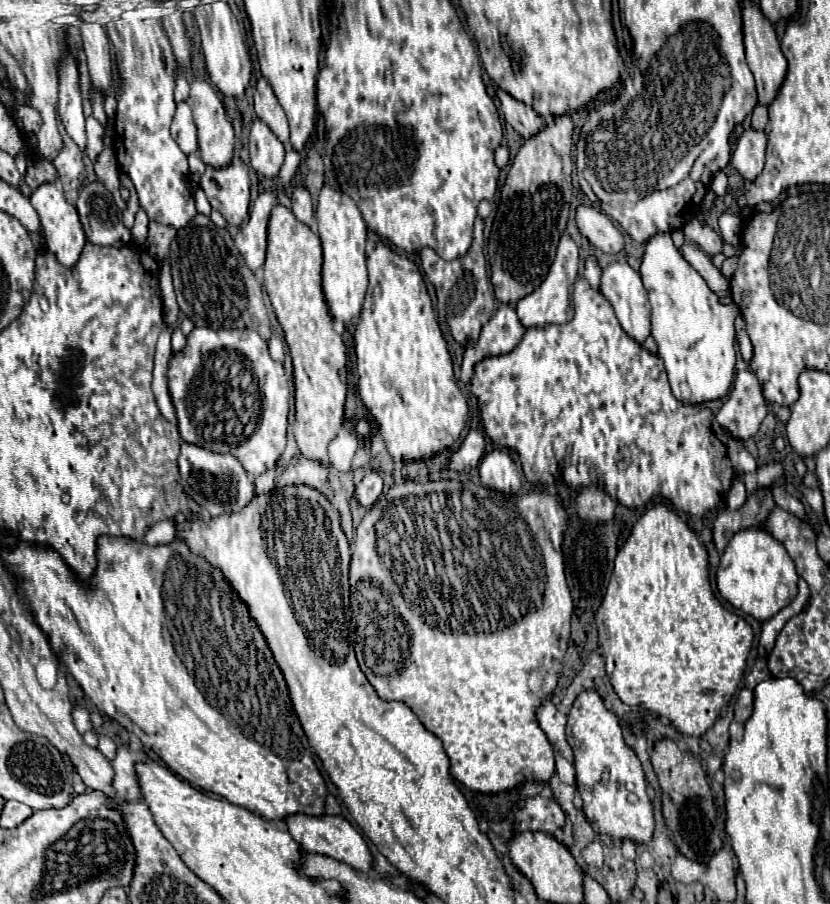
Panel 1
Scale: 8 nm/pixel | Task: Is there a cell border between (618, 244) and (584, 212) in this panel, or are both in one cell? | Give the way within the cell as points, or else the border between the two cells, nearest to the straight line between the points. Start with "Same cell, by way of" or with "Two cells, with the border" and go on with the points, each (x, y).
Same cell, by way of (603, 226)

